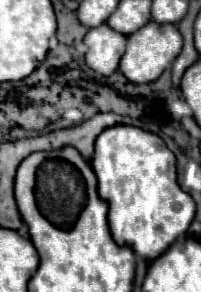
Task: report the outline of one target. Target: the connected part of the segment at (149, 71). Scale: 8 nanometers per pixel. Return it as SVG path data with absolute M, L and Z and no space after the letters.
M150 21L148 25L144 25L144 29L138 29L136 33L132 33L132 37L128 37L128 49L120 61L120 71L128 81L136 85L152 83L178 57L180 49L182 49L182 37L174 25L156 25L154 21Z

